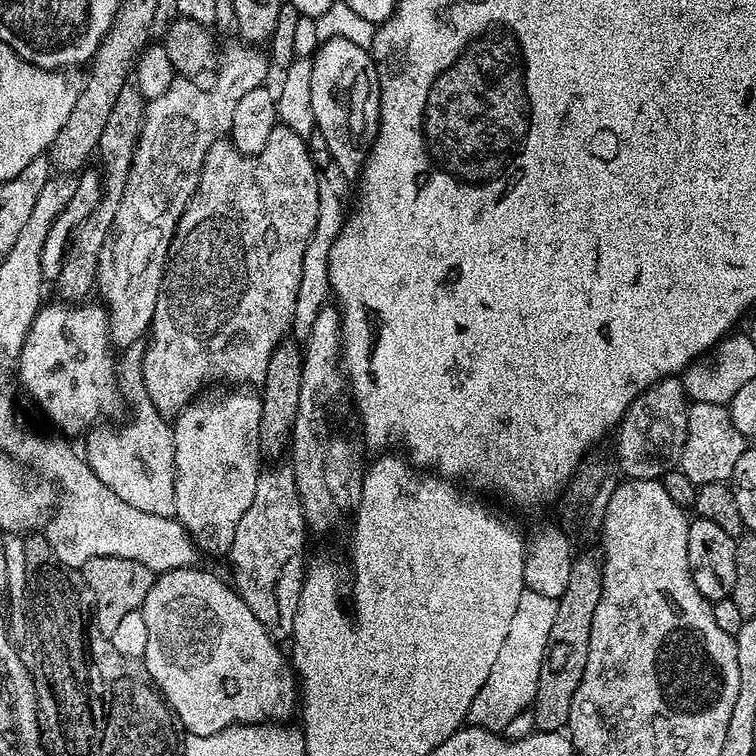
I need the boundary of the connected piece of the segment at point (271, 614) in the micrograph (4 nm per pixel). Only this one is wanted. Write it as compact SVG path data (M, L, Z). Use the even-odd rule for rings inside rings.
M268 466L261 471L260 481L256 484L256 493L254 494L254 502L250 502L250 507L246 509L246 514L242 514L242 522L238 522L238 530L234 530L234 542L230 549L230 557L232 556L232 576L236 593L242 598L242 602L246 602L246 606L250 606L250 611L258 618L258 622L262 622L262 626L277 641L284 642L289 639L294 630L294 614L298 614L298 594L300 593L300 583L304 581L306 571L306 559L304 560L304 532L306 533L306 525L304 523L304 511L300 502L300 495L296 489L294 482L294 474L291 467L276 468L280 466Z

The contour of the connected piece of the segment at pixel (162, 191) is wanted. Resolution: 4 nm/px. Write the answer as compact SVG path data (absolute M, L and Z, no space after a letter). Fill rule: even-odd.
M235 42L218 56L216 85L213 88L199 88L192 78L173 79L164 93L147 101L144 110L144 125L134 150L130 174L118 214L114 214L114 226L102 242L102 254L98 254L95 291L108 310L108 334L113 345L126 349L132 342L145 338L152 326L154 306L158 306L158 290L162 286L164 268L168 264L168 251L176 233L178 222L202 178L202 166L210 146L218 139L227 137L234 122L234 109L240 99L255 88L261 87L270 73L270 60L259 47L244 42Z

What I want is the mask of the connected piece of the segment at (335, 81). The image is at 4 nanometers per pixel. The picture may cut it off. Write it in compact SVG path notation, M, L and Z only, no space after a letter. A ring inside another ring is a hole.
M344 36L321 43L311 57L310 95L315 129L324 136L333 165L355 179L367 159L367 147L376 139L380 120L380 83L371 51Z

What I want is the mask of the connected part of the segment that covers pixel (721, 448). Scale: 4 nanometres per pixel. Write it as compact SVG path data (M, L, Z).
M714 402L689 403L686 442L682 446L678 470L686 474L692 484L699 486L731 481L734 466L745 450L746 437L734 430L725 405Z

